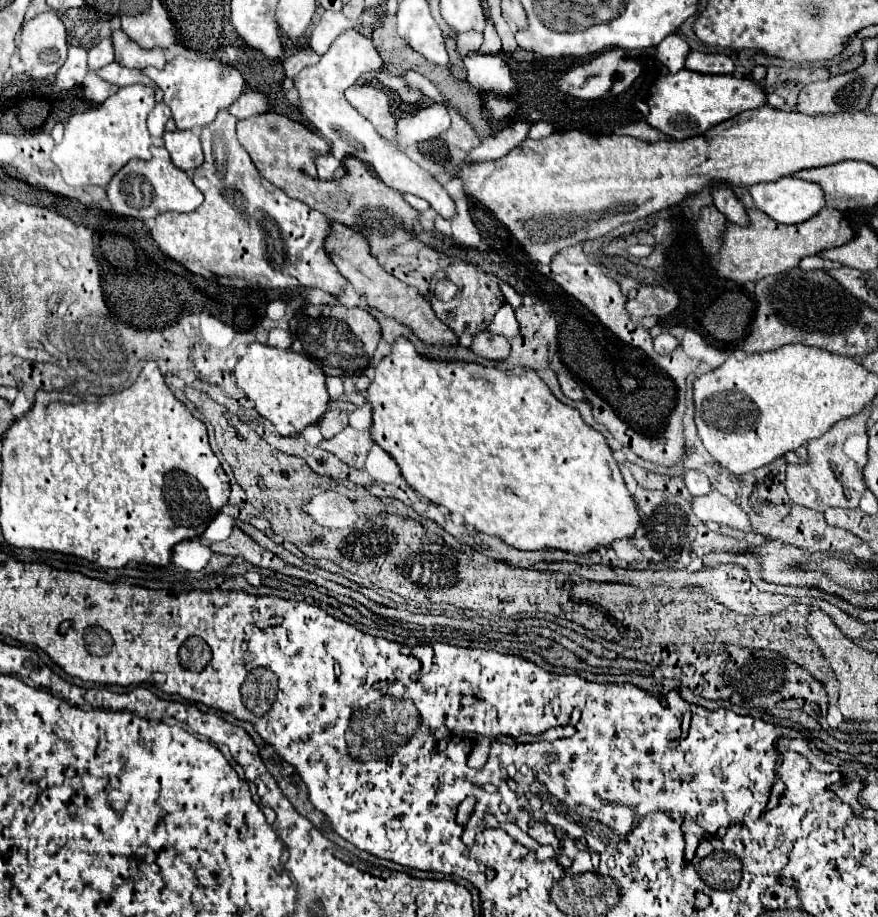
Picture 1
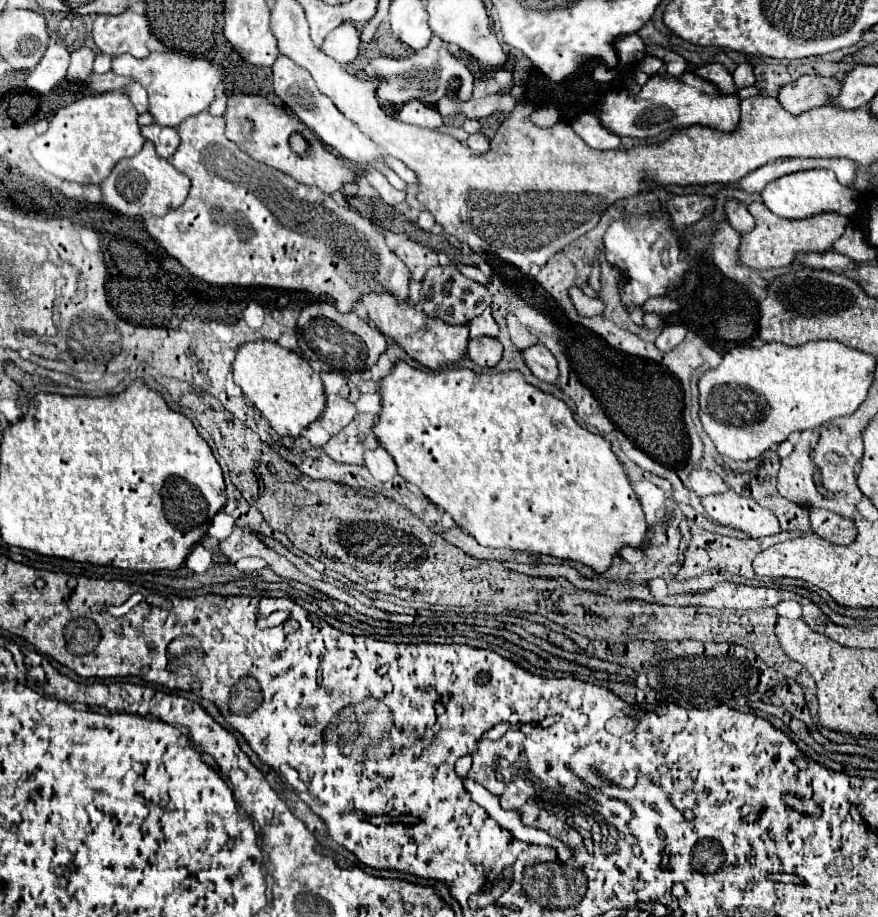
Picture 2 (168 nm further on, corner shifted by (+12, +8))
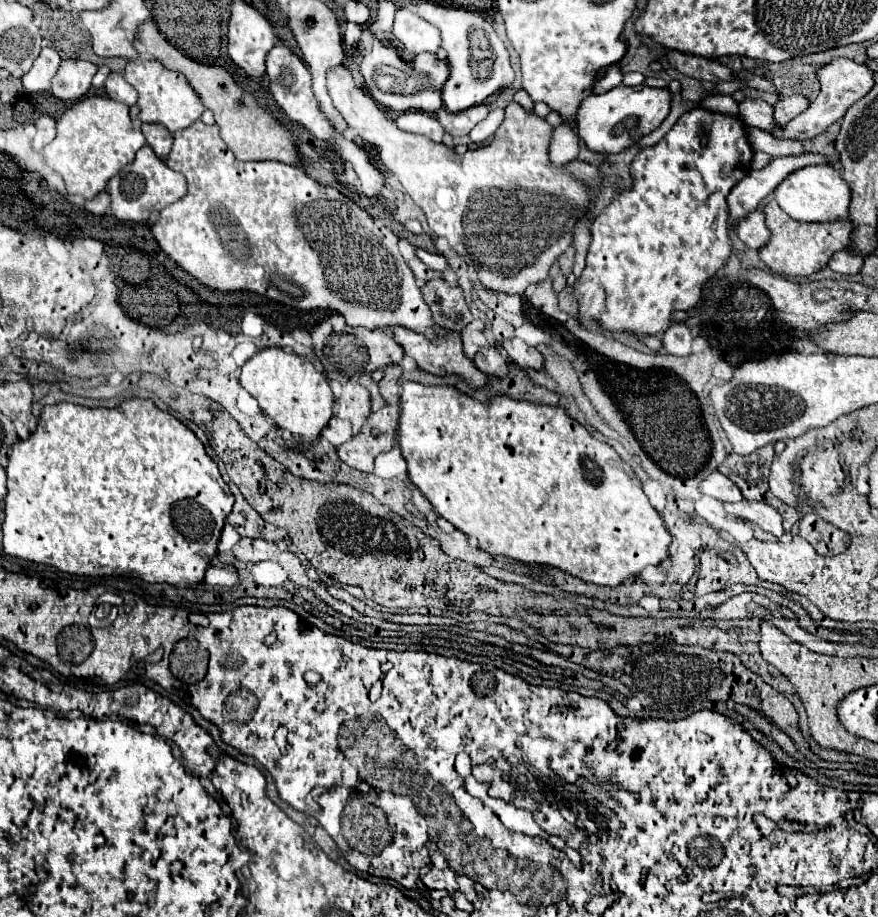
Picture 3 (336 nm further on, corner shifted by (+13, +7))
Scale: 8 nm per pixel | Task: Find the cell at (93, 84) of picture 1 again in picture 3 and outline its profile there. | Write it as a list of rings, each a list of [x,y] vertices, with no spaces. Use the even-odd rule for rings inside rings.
[[[156,59],[152,61],[130,61],[124,69],[124,77],[126,81],[138,91],[138,119],[140,121],[158,121],[164,123],[168,127],[168,131],[178,131],[182,127],[192,125],[196,119],[200,119],[204,107],[198,99],[198,95],[194,95],[194,89],[186,83],[186,77],[174,71],[168,71],[162,67],[162,63],[158,63]]]

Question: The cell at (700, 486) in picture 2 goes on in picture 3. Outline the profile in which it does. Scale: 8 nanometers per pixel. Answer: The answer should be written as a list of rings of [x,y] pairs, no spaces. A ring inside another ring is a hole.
[[[714,471],[712,475],[708,475],[708,479],[700,483],[700,491],[704,495],[710,495],[710,497],[720,499],[720,501],[730,501],[730,503],[736,503],[736,501],[744,499],[740,489],[720,471]]]

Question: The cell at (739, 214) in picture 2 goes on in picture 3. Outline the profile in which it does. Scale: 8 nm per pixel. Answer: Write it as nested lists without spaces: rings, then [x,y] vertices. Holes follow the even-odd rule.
[[[758,209],[750,213],[742,223],[736,227],[736,235],[750,247],[750,249],[762,249],[770,241],[770,231],[766,231],[764,213]]]

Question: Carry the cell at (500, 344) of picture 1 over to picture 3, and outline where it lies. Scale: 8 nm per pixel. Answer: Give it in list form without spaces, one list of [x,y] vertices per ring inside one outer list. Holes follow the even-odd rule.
[[[490,347],[490,349],[480,349],[480,353],[476,355],[474,359],[474,365],[490,375],[490,377],[506,377],[508,375],[508,365],[506,365],[506,359],[498,353],[496,347]]]

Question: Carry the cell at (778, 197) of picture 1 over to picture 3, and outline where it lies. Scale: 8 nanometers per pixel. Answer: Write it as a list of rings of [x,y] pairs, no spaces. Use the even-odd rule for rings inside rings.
[[[808,165],[800,171],[790,173],[778,187],[776,187],[776,201],[778,205],[796,221],[834,221],[834,219],[848,219],[848,205],[850,205],[850,187],[842,179],[840,171],[832,165]]]

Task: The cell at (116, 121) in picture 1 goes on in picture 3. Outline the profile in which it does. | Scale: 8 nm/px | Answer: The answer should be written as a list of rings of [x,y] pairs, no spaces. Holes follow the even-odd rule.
[[[86,97],[58,119],[58,135],[44,147],[42,155],[44,161],[62,175],[70,195],[94,199],[98,193],[106,191],[108,181],[120,169],[134,161],[136,151],[144,143],[142,131],[132,125],[128,105],[104,97]]]

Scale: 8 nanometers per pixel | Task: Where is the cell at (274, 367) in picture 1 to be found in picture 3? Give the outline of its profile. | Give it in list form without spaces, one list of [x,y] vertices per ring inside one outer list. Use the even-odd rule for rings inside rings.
[[[264,349],[242,365],[240,385],[258,401],[260,409],[276,421],[284,431],[290,431],[302,445],[310,445],[320,437],[320,431],[332,417],[334,395],[324,373],[300,355],[282,349]]]

